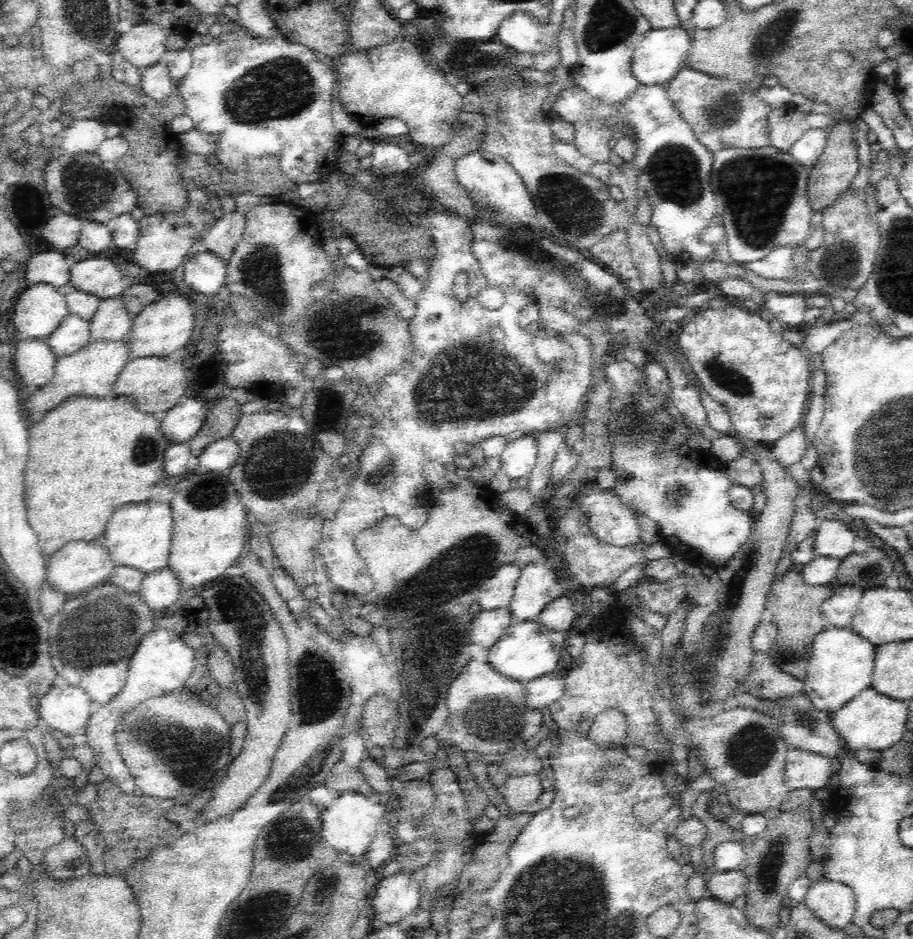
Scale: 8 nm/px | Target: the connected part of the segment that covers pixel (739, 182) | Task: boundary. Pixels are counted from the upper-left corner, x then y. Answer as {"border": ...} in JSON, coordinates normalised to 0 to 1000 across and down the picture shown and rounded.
{"border":[[[846,154],[835,158],[795,157],[782,163],[782,175],[778,183],[778,196],[784,204],[783,211],[793,217],[791,230],[796,248],[796,265],[800,275],[807,281],[839,278],[843,269],[853,262],[880,265],[888,250],[887,231],[889,218],[885,211],[885,190],[883,178],[878,177],[864,161],[855,161]]]}

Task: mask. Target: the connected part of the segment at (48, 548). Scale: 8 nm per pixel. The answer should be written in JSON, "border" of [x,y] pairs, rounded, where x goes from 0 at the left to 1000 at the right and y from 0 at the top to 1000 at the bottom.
{"border":[[[125,421],[116,425],[79,422],[79,424],[74,424],[74,426],[66,430],[66,432],[54,437],[48,445],[44,446],[42,452],[33,452],[31,461],[32,481],[26,502],[26,532],[28,532],[31,558],[35,561],[35,564],[39,567],[39,571],[42,572],[41,578],[46,588],[46,593],[50,595],[62,587],[66,587],[66,584],[74,579],[74,577],[79,577],[79,575],[101,577],[104,576],[107,571],[112,571],[114,569],[114,562],[116,562],[116,556],[120,554],[120,550],[125,547],[127,541],[131,541],[131,539],[136,539],[136,537],[142,537],[142,535],[158,535],[158,532],[162,532],[164,520],[180,509],[180,483],[187,474],[182,470],[180,463],[177,463],[177,459],[175,459],[174,444],[153,439],[147,430],[147,425],[134,421]]]}

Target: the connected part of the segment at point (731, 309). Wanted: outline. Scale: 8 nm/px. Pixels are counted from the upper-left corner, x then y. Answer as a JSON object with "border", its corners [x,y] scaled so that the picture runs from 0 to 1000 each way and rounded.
{"border":[[[805,321],[797,322],[796,328],[786,328],[781,330],[777,326],[770,326],[766,333],[762,333],[756,341],[748,343],[748,350],[743,358],[743,368],[745,368],[745,377],[752,388],[756,397],[761,405],[766,406],[765,412],[772,415],[784,425],[801,444],[803,461],[812,466],[819,466],[820,469],[828,470],[835,473],[848,473],[854,465],[863,463],[867,458],[875,456],[880,450],[881,443],[881,428],[883,428],[883,420],[885,415],[885,404],[889,400],[889,382],[885,378],[883,372],[877,368],[869,367],[864,363],[859,362],[857,355],[848,355],[843,348],[843,344],[828,332],[824,332],[819,325],[811,325]]]}

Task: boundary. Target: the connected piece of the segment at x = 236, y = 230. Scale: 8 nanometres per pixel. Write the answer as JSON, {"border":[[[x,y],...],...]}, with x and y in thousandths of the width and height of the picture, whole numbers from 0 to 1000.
{"border":[[[267,226],[245,227],[241,232],[234,234],[222,249],[220,265],[235,271],[249,280],[265,255],[267,242]]]}

